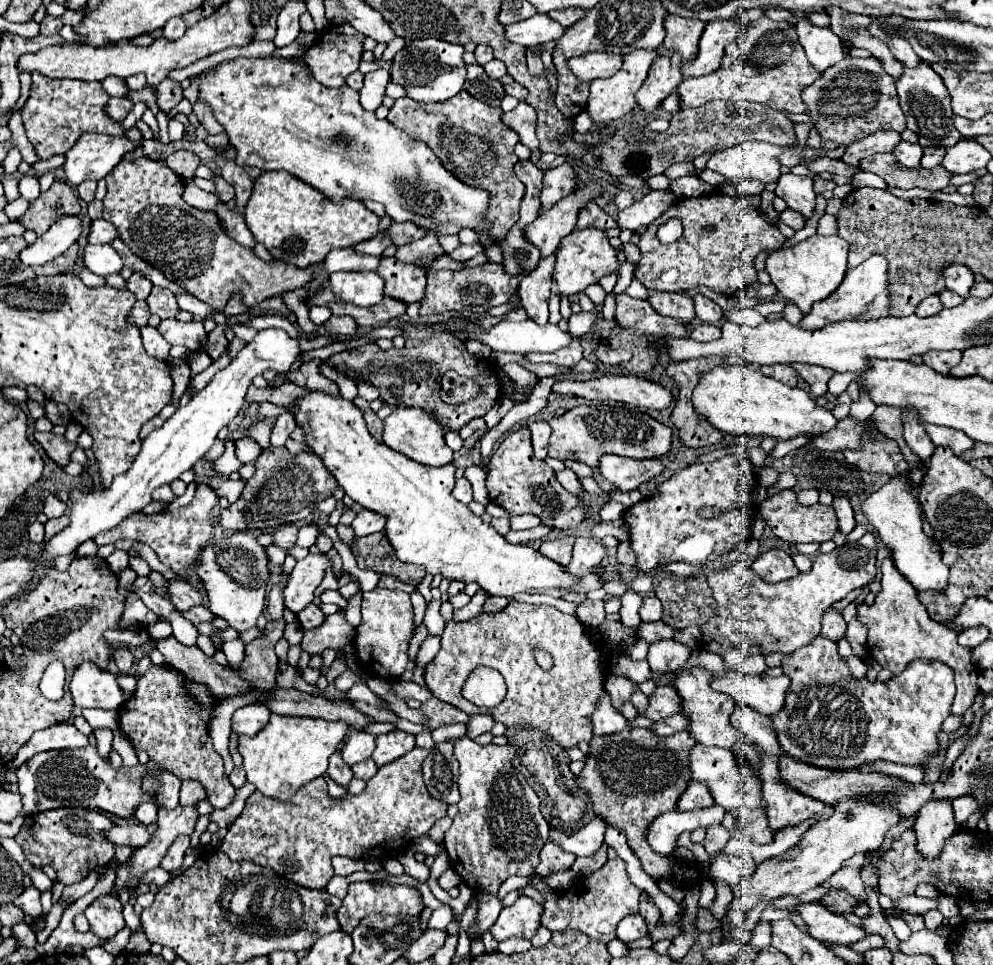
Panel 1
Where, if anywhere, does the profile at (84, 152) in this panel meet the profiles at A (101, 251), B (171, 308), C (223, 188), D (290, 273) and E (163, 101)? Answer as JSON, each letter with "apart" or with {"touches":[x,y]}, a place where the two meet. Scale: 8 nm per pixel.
{"A":"apart","B":"apart","C":"apart","D":{"touches":[113,168]},"E":"apart"}

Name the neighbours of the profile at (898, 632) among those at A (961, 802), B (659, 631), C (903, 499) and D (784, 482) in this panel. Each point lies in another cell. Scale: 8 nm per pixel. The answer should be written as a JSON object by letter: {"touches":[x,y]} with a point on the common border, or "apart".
{"A":"apart","B":"apart","C":{"touches":[902,574]},"D":"apart"}

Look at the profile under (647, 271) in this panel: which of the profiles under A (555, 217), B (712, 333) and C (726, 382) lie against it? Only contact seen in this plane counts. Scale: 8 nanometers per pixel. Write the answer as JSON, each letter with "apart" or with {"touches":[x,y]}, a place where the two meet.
{"A":"apart","B":"apart","C":"apart"}

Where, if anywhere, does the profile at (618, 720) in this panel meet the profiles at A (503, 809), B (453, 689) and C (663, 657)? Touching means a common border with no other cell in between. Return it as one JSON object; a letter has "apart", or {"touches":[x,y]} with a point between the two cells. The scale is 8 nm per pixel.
{"A":"apart","B":{"touches":[593,712]},"C":"apart"}

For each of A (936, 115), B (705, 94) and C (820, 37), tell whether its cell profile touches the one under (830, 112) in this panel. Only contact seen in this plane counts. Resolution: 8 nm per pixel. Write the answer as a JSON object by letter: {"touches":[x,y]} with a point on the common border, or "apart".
{"A":{"touches":[899,103]},"B":{"touches":[804,89]},"C":{"touches":[833,65]}}

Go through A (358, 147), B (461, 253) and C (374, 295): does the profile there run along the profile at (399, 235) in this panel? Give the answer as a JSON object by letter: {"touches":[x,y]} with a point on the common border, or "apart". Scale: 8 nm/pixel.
{"A":{"touches":[413,223]},"B":"apart","C":"apart"}

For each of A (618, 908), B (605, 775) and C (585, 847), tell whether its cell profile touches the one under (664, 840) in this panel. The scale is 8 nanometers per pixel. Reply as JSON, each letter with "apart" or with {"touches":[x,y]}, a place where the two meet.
{"A":"apart","B":{"touches":[648,841]},"C":"apart"}

